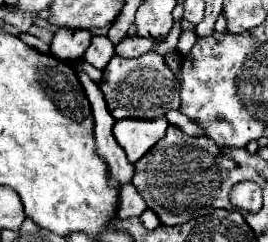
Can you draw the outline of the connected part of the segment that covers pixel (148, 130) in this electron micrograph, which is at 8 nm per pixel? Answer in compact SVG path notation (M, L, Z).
M164 116L154 120L118 120L114 124L114 136L130 162L136 162L164 136L168 126Z

